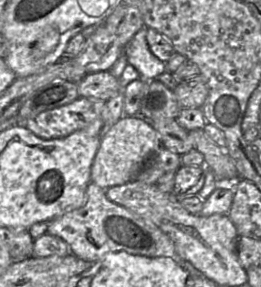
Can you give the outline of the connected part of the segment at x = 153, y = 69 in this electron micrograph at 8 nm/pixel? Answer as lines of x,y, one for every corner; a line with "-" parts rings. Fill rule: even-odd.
143,26
125,47
128,63
140,74
142,80
150,81
167,71
166,63
159,60
149,49
147,27

